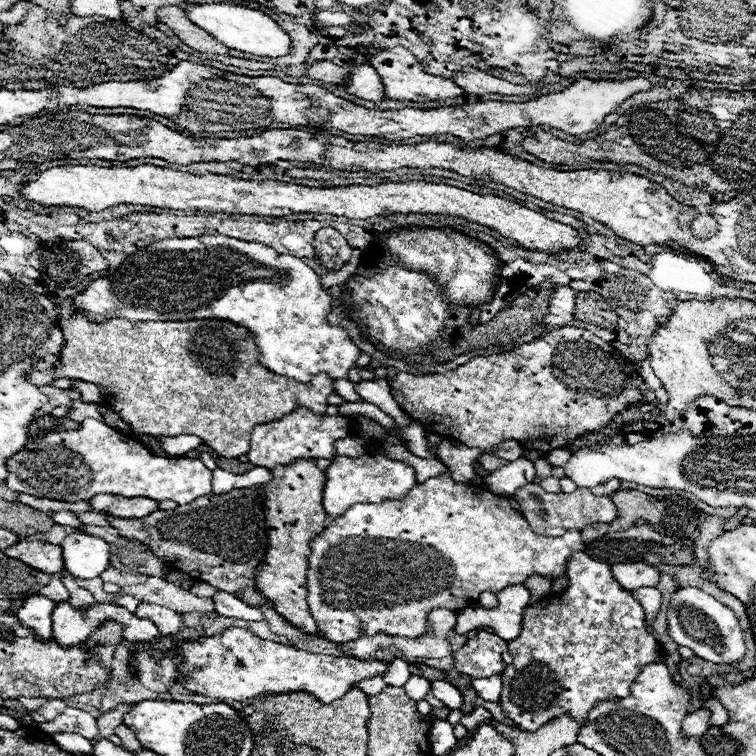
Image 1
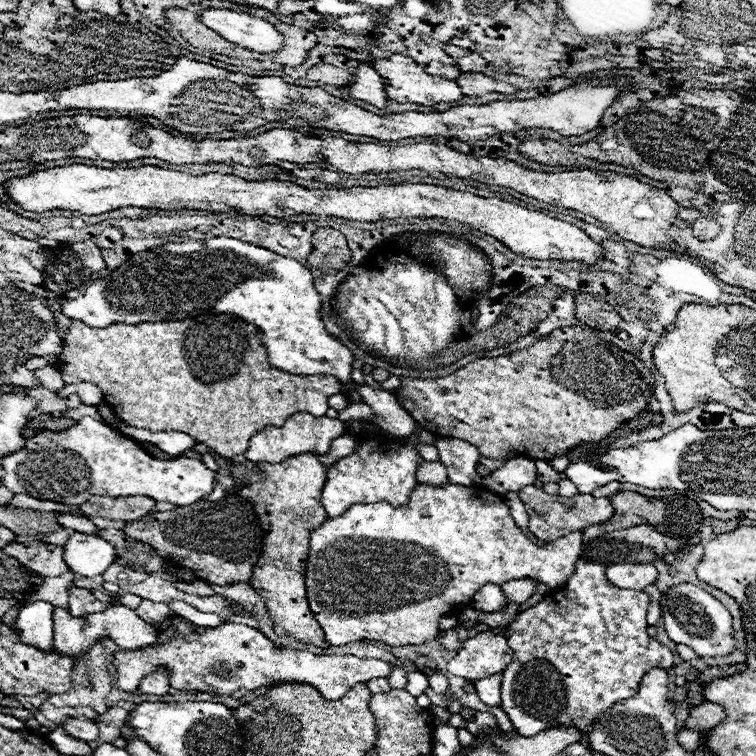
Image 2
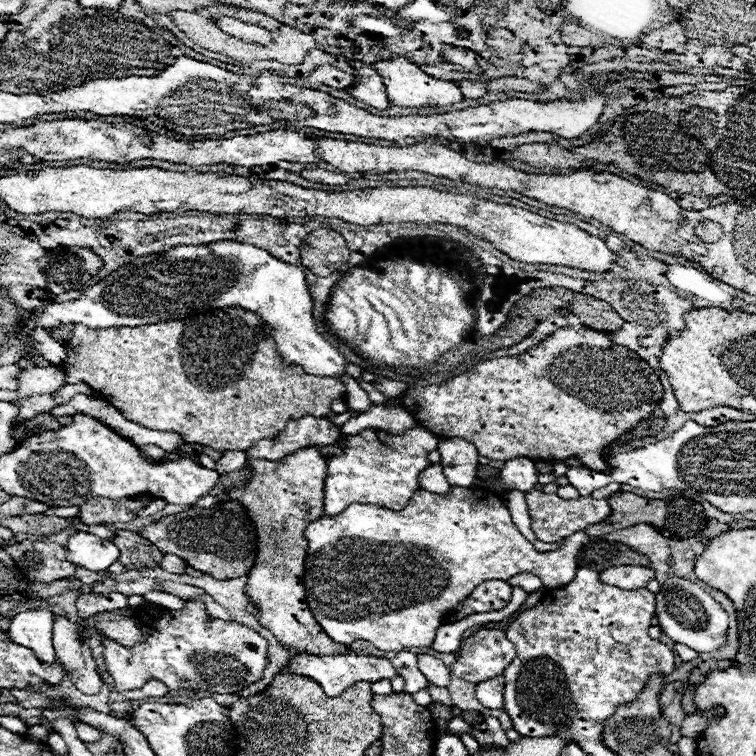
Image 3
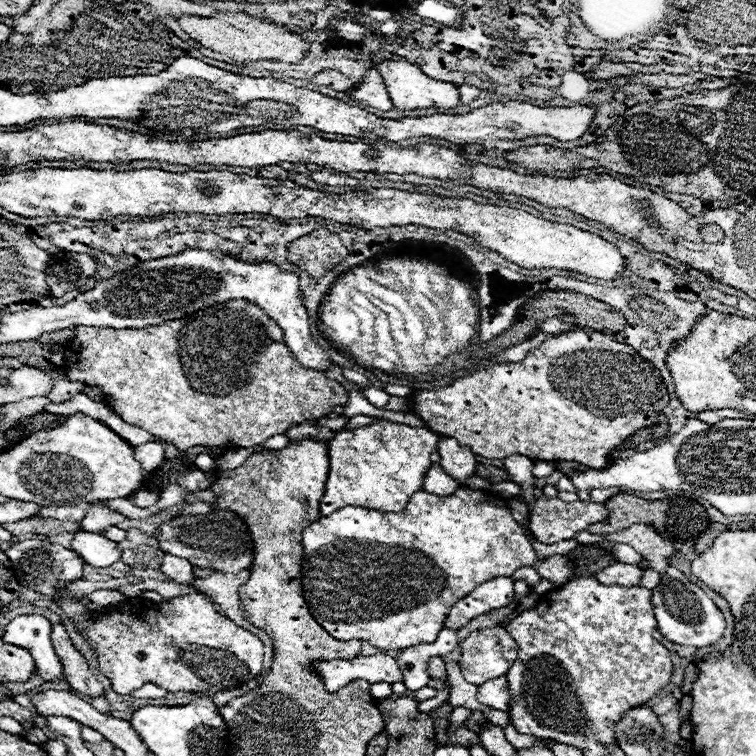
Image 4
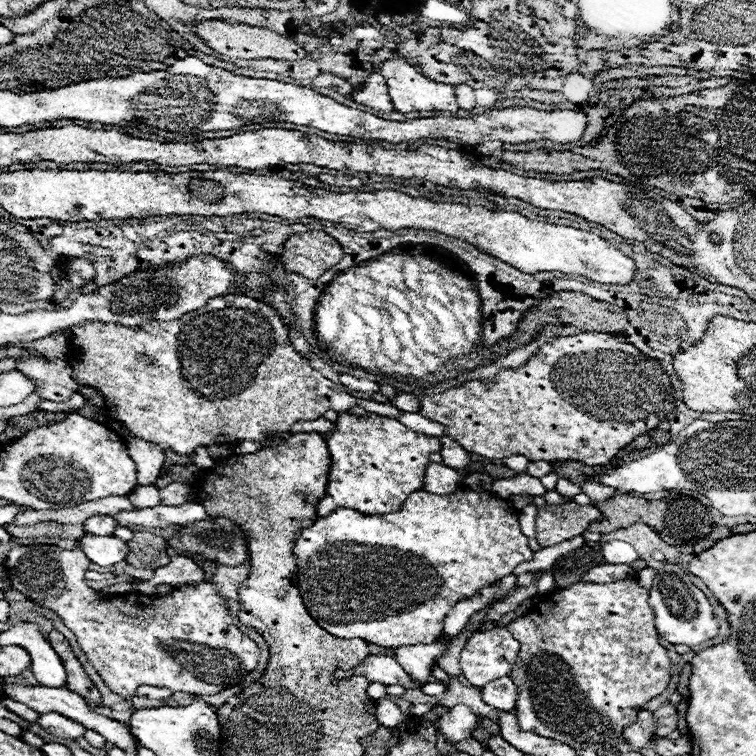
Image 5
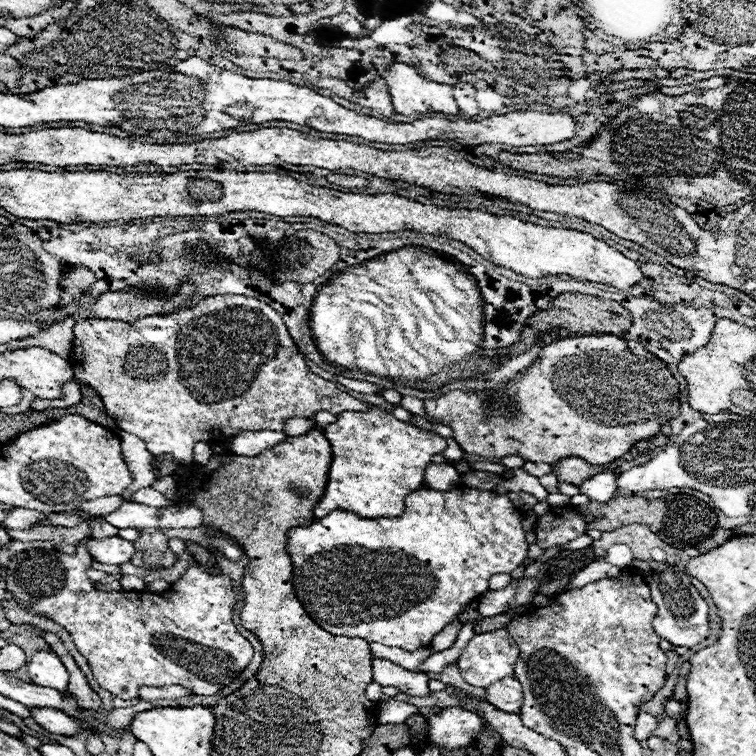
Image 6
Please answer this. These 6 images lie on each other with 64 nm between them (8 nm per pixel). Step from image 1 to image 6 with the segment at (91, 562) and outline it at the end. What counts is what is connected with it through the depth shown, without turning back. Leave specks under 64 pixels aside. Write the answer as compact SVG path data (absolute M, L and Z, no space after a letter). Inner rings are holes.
M118 536L114 538L88 538L86 548L90 556L100 564L124 564L130 562L134 554L134 546L128 540L122 540Z

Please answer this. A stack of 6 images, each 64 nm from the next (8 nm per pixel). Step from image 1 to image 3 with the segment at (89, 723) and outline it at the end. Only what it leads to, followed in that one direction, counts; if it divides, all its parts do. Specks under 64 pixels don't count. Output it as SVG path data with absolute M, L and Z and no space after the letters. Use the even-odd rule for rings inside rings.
M76 722L74 728L76 728L76 736L78 736L82 742L98 742L98 740L100 740L100 730L94 728L94 726L90 726L90 724Z

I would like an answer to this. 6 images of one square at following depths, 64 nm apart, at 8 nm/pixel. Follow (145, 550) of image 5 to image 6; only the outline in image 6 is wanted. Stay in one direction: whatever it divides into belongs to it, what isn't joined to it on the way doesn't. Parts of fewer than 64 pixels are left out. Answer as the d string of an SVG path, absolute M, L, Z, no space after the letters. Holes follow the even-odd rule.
M142 532L134 544L132 564L146 570L170 568L176 560L176 554L168 550L168 538L162 532Z

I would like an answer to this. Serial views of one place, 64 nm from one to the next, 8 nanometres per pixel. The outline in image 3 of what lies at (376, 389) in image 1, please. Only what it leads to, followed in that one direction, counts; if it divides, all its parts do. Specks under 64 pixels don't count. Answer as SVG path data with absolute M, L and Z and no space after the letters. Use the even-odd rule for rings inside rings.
M372 404L364 416L356 416L350 420L350 426L342 426L342 434L358 434L366 428L380 428L390 434L404 434L406 430L414 428L416 420L400 406L386 404Z

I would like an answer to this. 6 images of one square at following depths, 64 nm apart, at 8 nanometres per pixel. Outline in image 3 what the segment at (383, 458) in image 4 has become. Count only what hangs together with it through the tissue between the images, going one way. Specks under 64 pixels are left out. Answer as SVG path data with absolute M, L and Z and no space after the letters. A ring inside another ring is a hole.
M416 426L402 436L392 436L384 430L364 430L356 436L346 436L348 446L342 456L328 462L328 476L324 484L324 514L336 516L350 504L378 504L390 510L402 510L412 494L420 488L418 474L426 468L428 452L436 448L436 434Z

